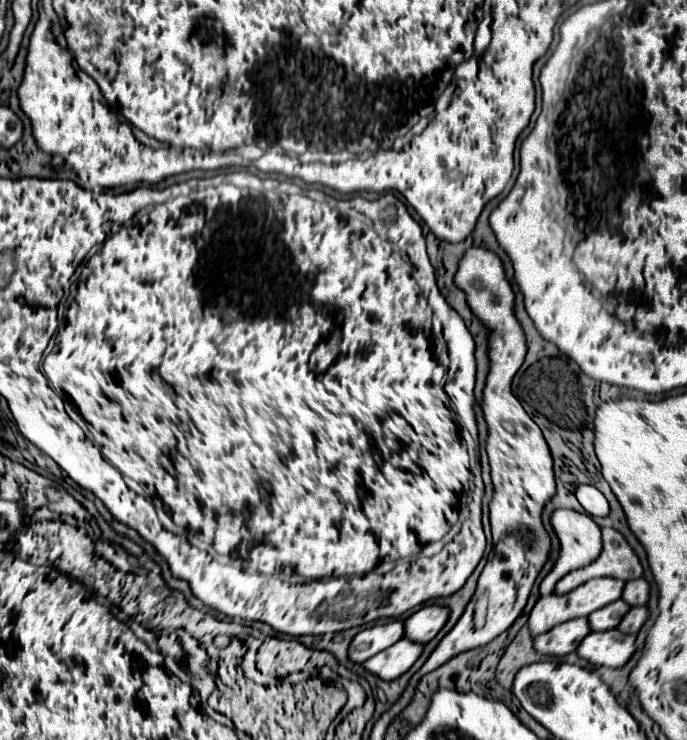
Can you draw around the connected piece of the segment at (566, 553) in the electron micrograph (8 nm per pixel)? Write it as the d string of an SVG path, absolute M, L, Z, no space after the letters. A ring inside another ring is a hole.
M555 510L551 524L561 542L559 558L579 558L579 568L583 568L601 554L601 528L589 514L575 510Z

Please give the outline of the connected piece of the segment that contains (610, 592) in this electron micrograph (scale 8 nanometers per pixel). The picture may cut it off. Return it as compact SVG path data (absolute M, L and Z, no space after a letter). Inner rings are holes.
M593 578L593 580L585 582L585 584L581 584L579 588L575 588L573 592L569 592L569 594L541 596L537 600L537 604L533 606L531 614L529 614L527 626L531 630L531 636L539 636L543 632L549 632L551 628L555 628L561 622L567 622L567 620L573 620L573 618L579 618L579 616L589 616L591 612L619 600L621 594L623 594L623 588L625 588L623 580L617 580L617 578Z

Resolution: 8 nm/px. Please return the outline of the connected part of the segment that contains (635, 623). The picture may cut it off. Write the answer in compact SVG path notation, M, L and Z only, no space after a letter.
M635 606L623 616L623 620L621 620L621 624L617 628L621 632L627 632L627 634L637 634L641 630L641 626L645 624L647 616L649 616L649 608L647 606Z

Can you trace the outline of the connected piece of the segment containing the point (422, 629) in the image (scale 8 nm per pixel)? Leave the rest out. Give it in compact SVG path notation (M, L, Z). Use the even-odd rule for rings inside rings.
M437 604L423 606L405 620L405 638L427 644L445 626L447 618L449 618L449 608Z

